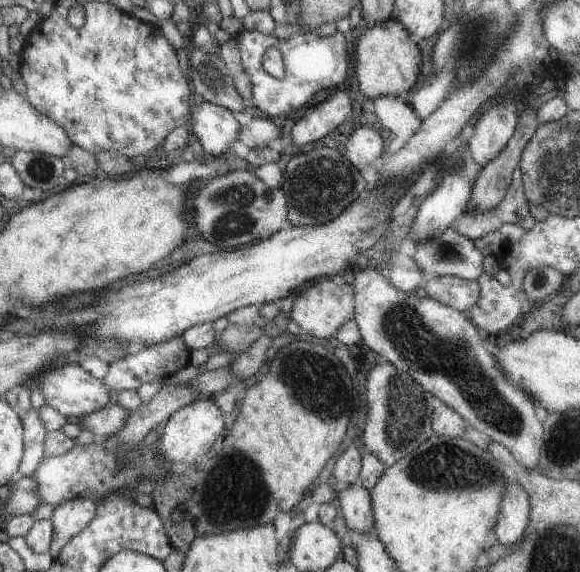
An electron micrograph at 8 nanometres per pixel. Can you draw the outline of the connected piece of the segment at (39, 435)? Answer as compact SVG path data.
M37 409L20 411L22 425L23 453L17 473L21 477L31 476L43 456L46 430L38 416Z

